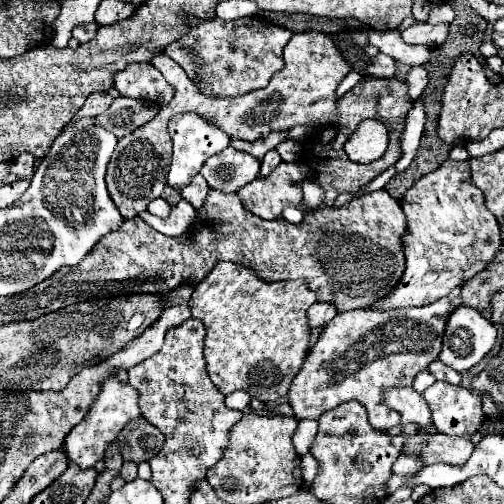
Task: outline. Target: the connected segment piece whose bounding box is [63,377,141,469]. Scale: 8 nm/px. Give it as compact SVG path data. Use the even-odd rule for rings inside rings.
M111 377L103 383L103 389L99 393L99 397L95 399L93 407L89 409L89 413L85 415L85 419L75 425L71 429L71 433L65 437L65 443L63 443L63 449L67 451L67 457L69 461L77 463L79 467L87 469L87 467L93 467L97 461L103 459L103 453L107 449L107 445L117 439L117 435L121 433L121 429L131 421L131 419L137 419L141 413L139 413L139 405L137 405L137 393L135 389L131 389L131 385L123 385L117 381L117 377Z

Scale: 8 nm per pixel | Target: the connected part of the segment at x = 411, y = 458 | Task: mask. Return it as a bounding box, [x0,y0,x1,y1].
[392,453,423,476]

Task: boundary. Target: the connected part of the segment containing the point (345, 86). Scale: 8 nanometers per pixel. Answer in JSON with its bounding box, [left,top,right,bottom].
[337,71,361,97]

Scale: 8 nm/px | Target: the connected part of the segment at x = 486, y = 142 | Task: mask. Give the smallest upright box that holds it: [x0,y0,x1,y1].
[467,133,491,157]

